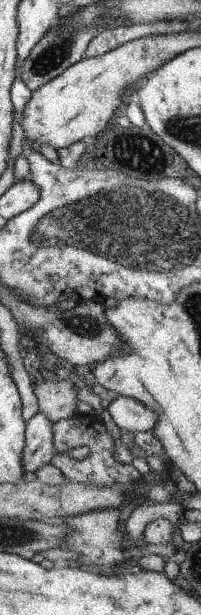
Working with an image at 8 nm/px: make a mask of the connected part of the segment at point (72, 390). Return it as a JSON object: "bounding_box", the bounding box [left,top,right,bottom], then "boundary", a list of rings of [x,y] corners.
{"bounding_box":[31,380,77,423],"boundary":[[[36,380],[31,383],[38,411],[46,414],[51,423],[70,417],[77,407],[76,388],[70,380]]]}

